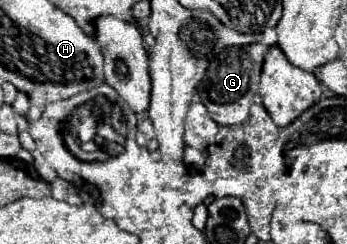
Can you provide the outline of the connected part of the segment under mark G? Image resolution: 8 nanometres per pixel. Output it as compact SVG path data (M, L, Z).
M249 43L243 47L227 47L211 59L203 79L195 87L195 95L205 105L207 113L215 123L235 127L247 121L249 107L253 103L253 97L259 91L261 67L267 51L269 51L269 45L265 43Z

